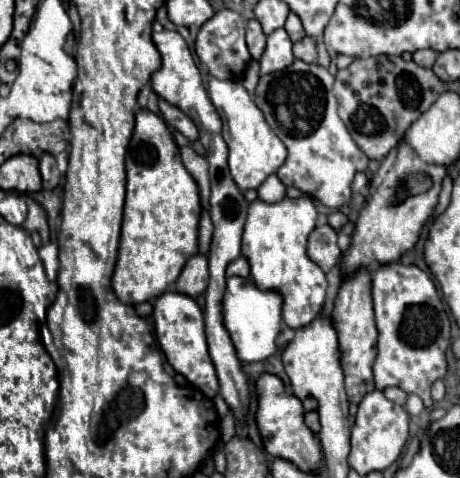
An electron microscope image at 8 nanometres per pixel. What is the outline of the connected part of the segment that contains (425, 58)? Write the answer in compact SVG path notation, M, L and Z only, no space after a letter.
M427 48L427 50L417 50L417 52L413 54L413 62L417 62L419 66L425 66L425 68L431 68L431 66L435 64L435 60L437 60L437 52L431 50L431 48Z

